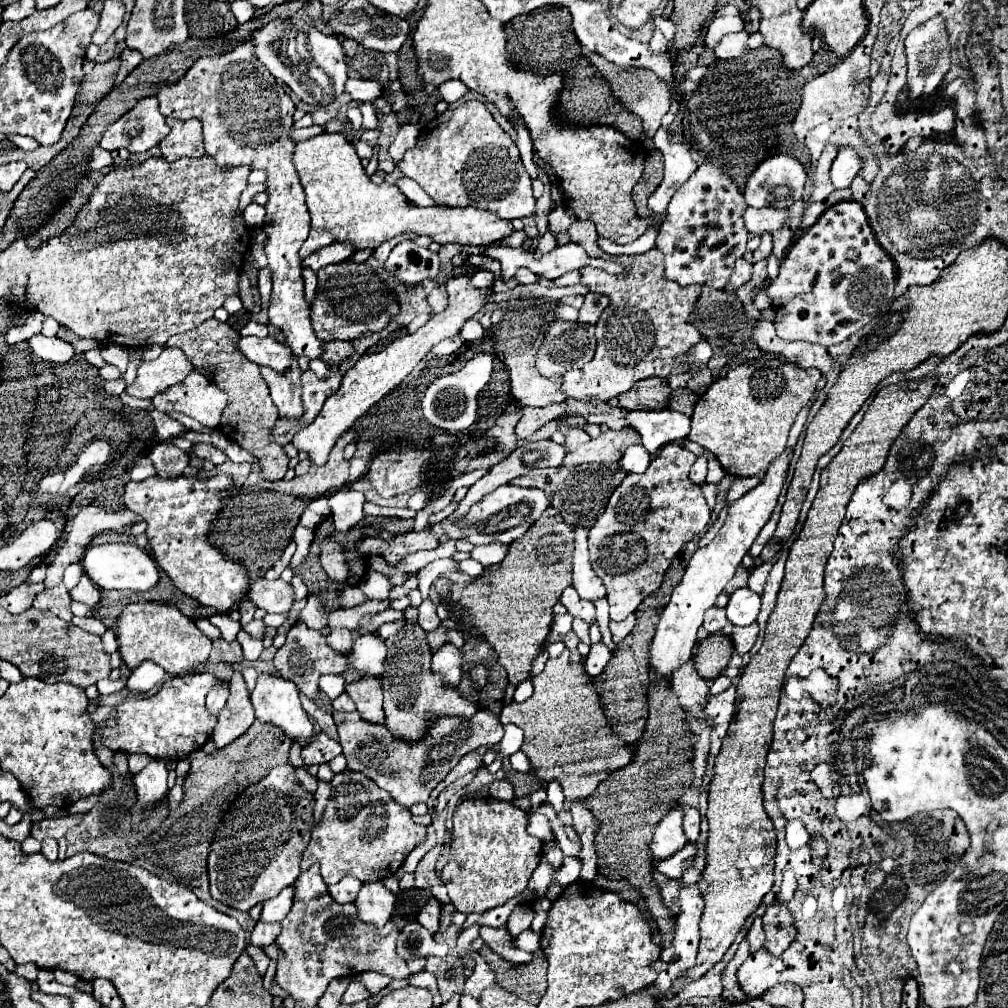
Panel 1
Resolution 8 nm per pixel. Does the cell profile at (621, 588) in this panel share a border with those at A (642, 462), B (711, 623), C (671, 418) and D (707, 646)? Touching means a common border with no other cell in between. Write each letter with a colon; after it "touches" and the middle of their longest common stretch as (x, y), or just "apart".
A: touches (641, 472)
B: apart
C: touches (665, 445)
D: apart

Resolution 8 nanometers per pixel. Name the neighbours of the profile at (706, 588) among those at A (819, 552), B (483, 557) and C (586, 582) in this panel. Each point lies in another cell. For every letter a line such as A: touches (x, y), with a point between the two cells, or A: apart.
A: apart
B: apart
C: apart

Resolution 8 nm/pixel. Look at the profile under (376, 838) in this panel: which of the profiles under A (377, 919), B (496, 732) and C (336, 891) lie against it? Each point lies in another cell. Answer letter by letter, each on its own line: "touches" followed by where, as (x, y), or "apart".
A: touches (372, 881)
B: touches (379, 786)
C: touches (344, 877)

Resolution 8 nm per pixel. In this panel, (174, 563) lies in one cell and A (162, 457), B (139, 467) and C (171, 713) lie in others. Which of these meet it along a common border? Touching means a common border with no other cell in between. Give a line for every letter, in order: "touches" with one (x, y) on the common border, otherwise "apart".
A: touches (168, 477)
B: touches (142, 479)
C: apart

